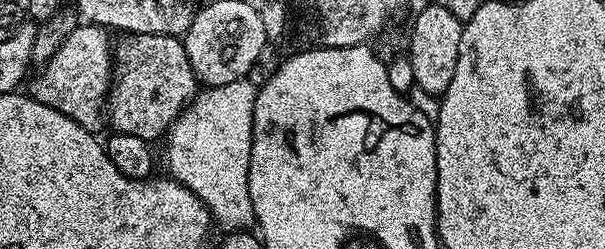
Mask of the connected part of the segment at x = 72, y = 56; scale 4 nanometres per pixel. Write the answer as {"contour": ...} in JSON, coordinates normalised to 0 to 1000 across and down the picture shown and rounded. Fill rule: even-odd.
{"contour":[[[131,100],[119,133],[112,133],[112,165],[93,197],[93,213],[78,253],[68,257],[63,305],[46,333],[50,394],[79,422],[79,438],[93,438],[93,454],[106,454],[119,486],[126,486],[140,526],[162,534],[169,494],[172,510],[172,450],[175,406],[182,378],[185,329],[185,157],[183,129],[160,100]]]}

